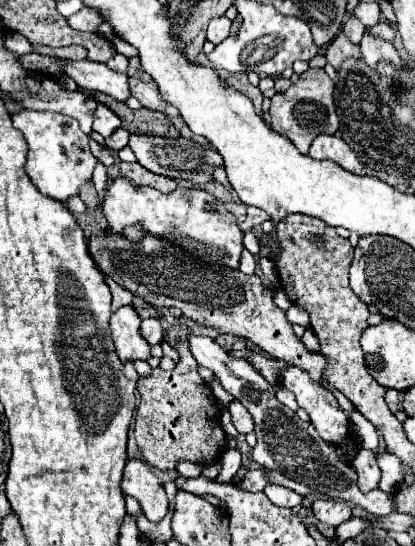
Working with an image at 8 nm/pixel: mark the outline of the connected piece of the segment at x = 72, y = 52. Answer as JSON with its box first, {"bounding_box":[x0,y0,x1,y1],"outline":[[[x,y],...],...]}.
{"bounding_box":[34,46,86,60],"outline":[[[34,46],[34,52],[42,56],[54,56],[62,60],[84,60],[86,48],[82,46],[66,46],[66,48],[50,48],[50,46]]]}

